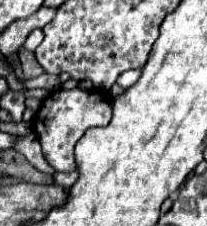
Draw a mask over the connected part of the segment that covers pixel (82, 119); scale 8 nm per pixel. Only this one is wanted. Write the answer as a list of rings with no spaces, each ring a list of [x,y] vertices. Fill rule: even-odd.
[[[82,89],[52,91],[42,101],[42,107],[38,109],[34,119],[34,131],[42,143],[42,153],[46,161],[56,171],[74,171],[76,169],[74,145],[78,143],[78,139],[84,135],[86,129],[108,125],[110,117],[112,117],[110,97],[104,95],[102,91],[82,91]]]

